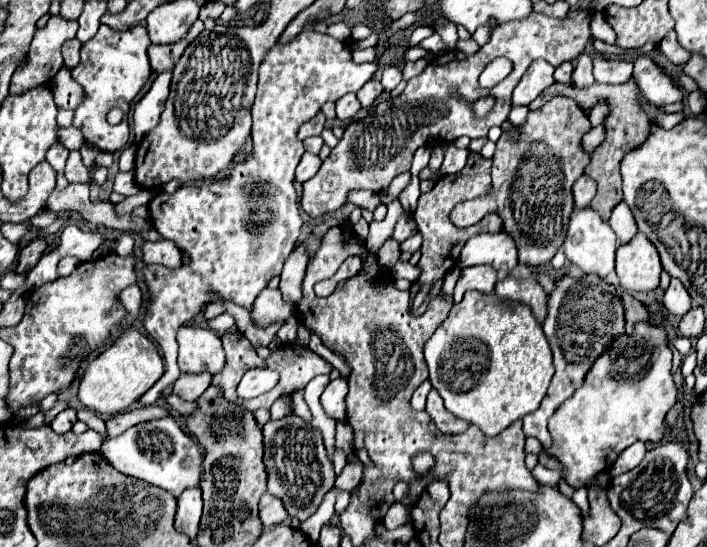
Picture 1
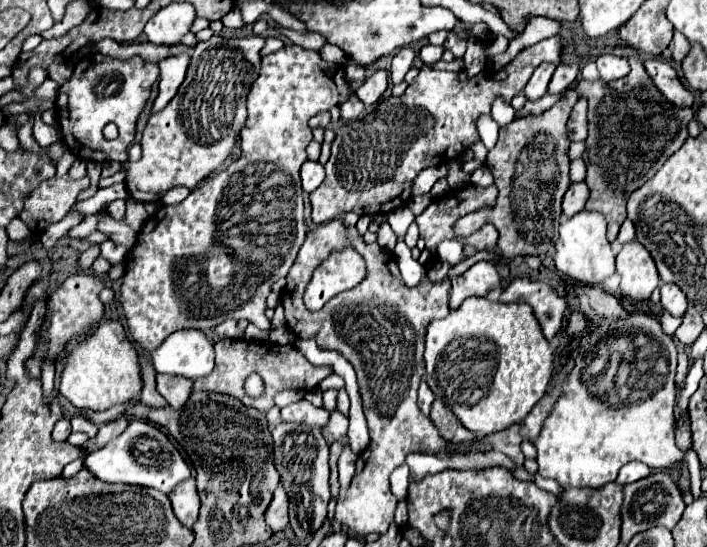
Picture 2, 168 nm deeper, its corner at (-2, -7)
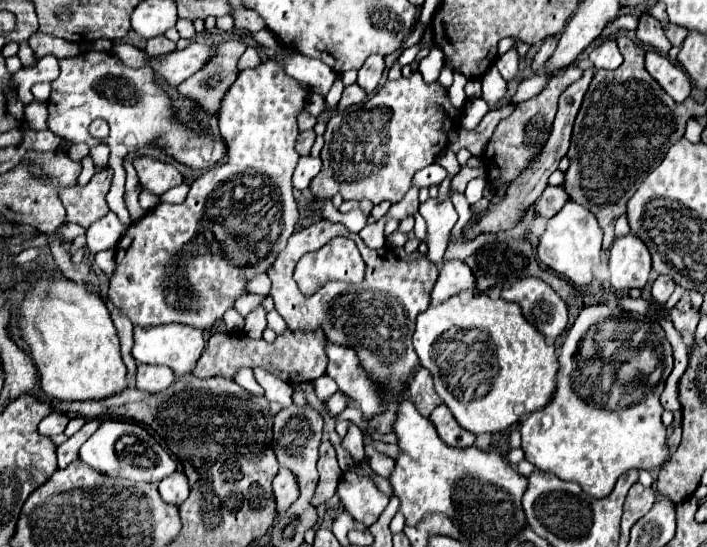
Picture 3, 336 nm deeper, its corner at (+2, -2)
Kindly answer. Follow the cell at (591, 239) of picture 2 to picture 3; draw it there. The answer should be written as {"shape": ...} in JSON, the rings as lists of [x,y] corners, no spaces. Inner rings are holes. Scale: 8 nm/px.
{"shape":[[[568,202],[554,218],[548,220],[546,232],[538,244],[538,258],[542,264],[562,274],[576,286],[586,286],[592,282],[594,268],[602,262],[602,228],[596,216],[576,202]]]}

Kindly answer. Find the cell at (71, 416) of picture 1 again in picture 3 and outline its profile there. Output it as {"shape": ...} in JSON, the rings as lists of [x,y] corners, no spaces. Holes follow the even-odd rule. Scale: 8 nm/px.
{"shape":[[[52,412],[52,414],[48,414],[48,416],[40,422],[38,430],[40,430],[40,434],[44,434],[44,436],[56,436],[56,434],[62,434],[62,432],[64,432],[68,420],[70,420],[68,414],[64,414],[64,412]]]}

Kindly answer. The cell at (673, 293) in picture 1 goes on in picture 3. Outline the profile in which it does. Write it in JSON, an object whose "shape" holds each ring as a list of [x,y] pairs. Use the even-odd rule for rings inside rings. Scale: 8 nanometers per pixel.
{"shape":[[[658,276],[652,284],[652,298],[658,302],[658,304],[666,304],[666,300],[670,298],[670,294],[674,292],[676,284],[670,276]]]}

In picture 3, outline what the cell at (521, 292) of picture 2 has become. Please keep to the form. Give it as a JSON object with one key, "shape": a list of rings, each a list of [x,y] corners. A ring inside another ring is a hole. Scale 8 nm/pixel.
{"shape":[[[522,278],[510,288],[504,288],[500,298],[518,302],[524,318],[538,328],[548,342],[554,342],[566,328],[566,302],[540,278]]]}

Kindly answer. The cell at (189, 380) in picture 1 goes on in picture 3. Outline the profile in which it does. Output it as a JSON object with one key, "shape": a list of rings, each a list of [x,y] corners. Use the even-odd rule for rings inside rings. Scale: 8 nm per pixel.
{"shape":[[[138,364],[134,380],[140,390],[146,390],[150,394],[160,394],[160,392],[166,392],[174,384],[174,372],[166,366]]]}

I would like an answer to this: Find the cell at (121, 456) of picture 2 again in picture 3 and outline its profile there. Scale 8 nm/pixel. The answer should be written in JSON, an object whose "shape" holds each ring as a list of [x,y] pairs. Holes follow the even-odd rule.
{"shape":[[[124,420],[102,422],[102,426],[92,434],[92,438],[82,444],[80,460],[102,474],[108,474],[112,478],[128,478],[134,482],[158,484],[162,478],[176,472],[176,462],[152,436],[140,424]]]}

